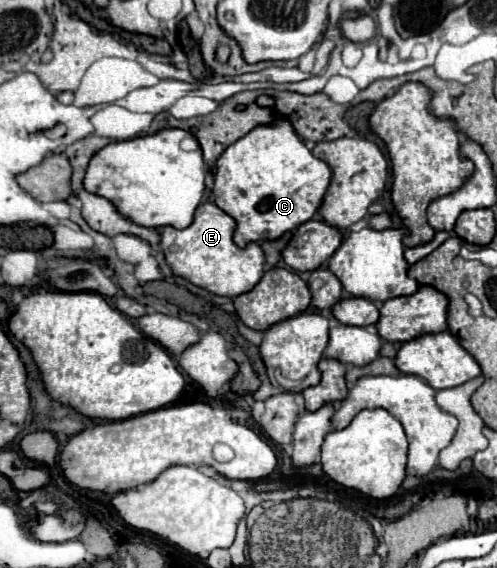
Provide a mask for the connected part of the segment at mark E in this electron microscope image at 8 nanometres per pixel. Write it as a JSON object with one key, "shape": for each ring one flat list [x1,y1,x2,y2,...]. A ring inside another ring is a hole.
{"shape":[[204,202,196,208,194,222,188,228,176,230,172,226,166,226,162,230,160,246,164,250,168,266,176,276,186,278,188,282,216,296,236,298,244,292,250,292,260,282,264,274,264,252,260,244,248,244,246,248,238,248,232,242,234,228,234,218,222,212,216,204]]}

